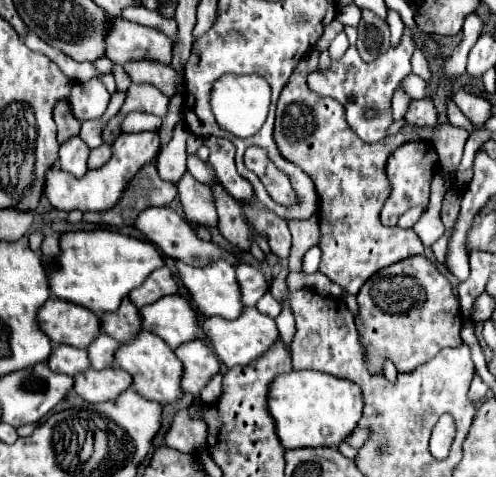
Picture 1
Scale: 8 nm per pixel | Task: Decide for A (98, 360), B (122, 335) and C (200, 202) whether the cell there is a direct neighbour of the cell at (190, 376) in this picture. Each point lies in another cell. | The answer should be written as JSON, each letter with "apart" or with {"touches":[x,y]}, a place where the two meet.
{"A":"apart","B":"apart","C":"apart"}

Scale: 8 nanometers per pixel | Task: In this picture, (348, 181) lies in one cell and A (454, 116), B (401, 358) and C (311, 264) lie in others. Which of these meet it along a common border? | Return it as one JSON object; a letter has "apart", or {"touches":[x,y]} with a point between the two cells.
{"A":{"touches":[460,127]},"B":{"touches":[386,267]},"C":{"touches":[320,256]}}

